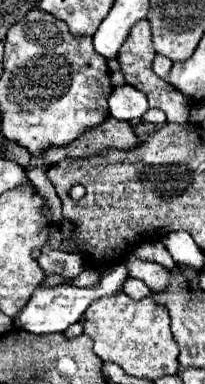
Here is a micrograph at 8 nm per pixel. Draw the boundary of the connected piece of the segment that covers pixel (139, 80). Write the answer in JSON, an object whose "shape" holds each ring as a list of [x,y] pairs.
{"shape":[[[140,20],[140,22],[136,22],[136,24],[132,26],[128,38],[124,40],[124,44],[120,46],[120,52],[118,52],[118,56],[116,56],[116,60],[118,60],[118,64],[120,64],[120,70],[122,70],[122,74],[124,74],[124,80],[126,80],[126,84],[130,84],[130,86],[138,88],[140,92],[144,92],[146,98],[148,98],[150,108],[162,110],[162,112],[166,114],[168,122],[180,122],[180,124],[184,124],[184,122],[188,120],[188,102],[184,100],[184,96],[182,96],[174,86],[170,86],[170,84],[164,82],[160,76],[154,74],[154,70],[152,70],[152,60],[154,60],[154,56],[156,56],[156,52],[154,52],[154,48],[152,48],[150,24],[148,24],[148,20]]]}

